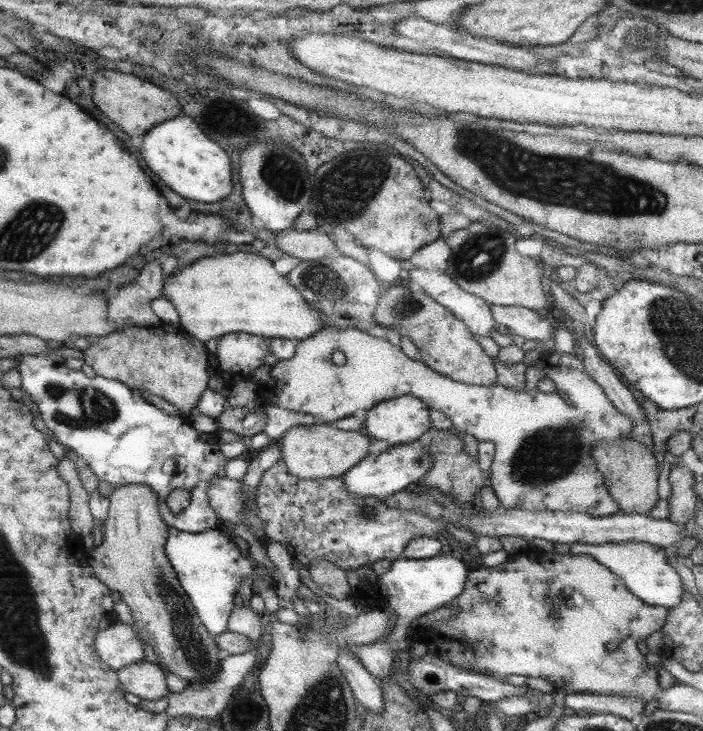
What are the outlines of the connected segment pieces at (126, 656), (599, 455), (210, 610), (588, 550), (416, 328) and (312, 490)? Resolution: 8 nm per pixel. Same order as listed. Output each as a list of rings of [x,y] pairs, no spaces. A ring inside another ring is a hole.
[[[121,621],[111,623],[95,639],[95,650],[98,651],[100,660],[118,672],[136,662],[146,661],[144,643],[136,636],[143,640],[139,630],[133,625]]]
[[[622,438],[618,442],[599,442],[592,452],[610,488],[611,497],[625,513],[648,513],[655,508],[658,504],[658,472],[654,470],[656,460],[652,450],[634,439]]]
[[[170,528],[167,554],[204,626],[213,637],[222,634],[227,630],[231,612],[236,607],[234,596],[240,584],[244,580],[254,583],[254,559],[242,555],[232,538],[222,533],[222,528],[198,534]]]
[[[626,541],[601,544],[560,544],[553,543],[554,552],[566,555],[589,554],[596,561],[603,563],[611,571],[620,575],[627,589],[652,606],[665,606],[668,609],[683,600],[684,586],[676,569],[668,563],[665,553],[659,546],[642,541]]]
[[[398,282],[386,285],[386,292],[380,299],[373,318],[382,326],[379,330],[396,330],[401,336],[407,336],[420,350],[420,360],[438,371],[441,375],[455,379],[456,382],[472,383],[480,386],[499,384],[495,359],[490,358],[476,342],[471,331],[450,310],[441,306],[424,291],[412,292],[407,285]]]
[[[284,459],[278,460],[262,475],[256,494],[256,516],[262,519],[262,527],[270,542],[281,542],[286,546],[288,554],[294,560],[299,560],[306,566],[314,561],[324,559],[332,564],[343,568],[345,571],[359,569],[361,566],[370,566],[379,560],[394,561],[401,557],[404,546],[414,538],[420,536],[436,536],[446,528],[446,523],[440,519],[432,519],[413,510],[395,510],[388,507],[383,499],[373,496],[360,497],[348,493],[344,476],[323,478],[318,480],[304,480],[296,477],[287,470]]]

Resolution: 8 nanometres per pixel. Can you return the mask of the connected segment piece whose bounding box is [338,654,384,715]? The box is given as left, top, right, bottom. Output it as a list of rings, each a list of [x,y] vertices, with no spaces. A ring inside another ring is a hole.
[[[340,654],[338,666],[356,695],[358,705],[364,708],[364,711],[380,715],[384,705],[381,680],[372,677],[360,660],[346,654]]]

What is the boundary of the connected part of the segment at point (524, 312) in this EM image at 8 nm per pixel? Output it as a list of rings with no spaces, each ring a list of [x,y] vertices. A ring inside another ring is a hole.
[[[491,305],[491,310],[498,325],[504,324],[512,335],[518,334],[525,340],[546,340],[554,332],[554,326],[546,320],[544,313],[520,306]]]

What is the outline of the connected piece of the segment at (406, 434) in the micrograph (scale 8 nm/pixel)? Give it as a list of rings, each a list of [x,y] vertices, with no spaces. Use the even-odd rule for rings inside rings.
[[[414,395],[396,397],[373,406],[366,415],[363,431],[376,440],[386,440],[390,447],[418,441],[424,432],[430,431],[430,409],[423,399]]]

